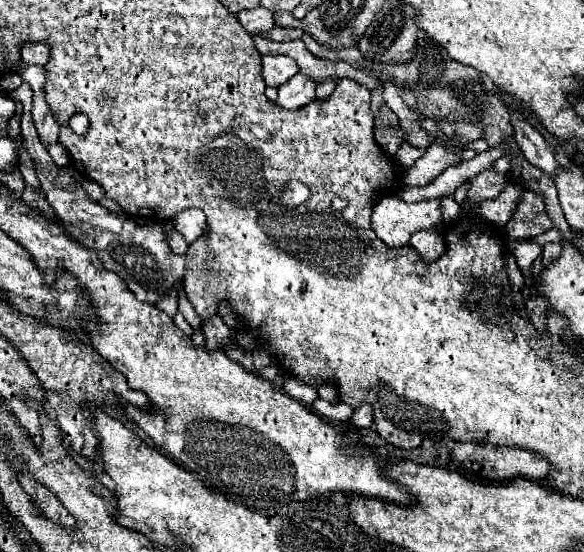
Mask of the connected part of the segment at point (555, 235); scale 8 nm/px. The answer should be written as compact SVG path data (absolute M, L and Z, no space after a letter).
M552 228L549 231L538 235L535 237L535 243L537 245L543 246L545 243L552 242L552 243L559 243L561 242L563 236L561 231L558 229Z

